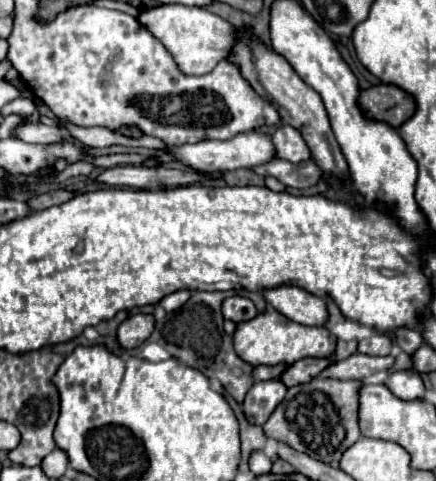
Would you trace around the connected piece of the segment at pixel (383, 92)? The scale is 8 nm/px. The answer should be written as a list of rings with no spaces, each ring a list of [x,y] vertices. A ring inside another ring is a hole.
[[[377,84],[361,92],[359,106],[367,118],[381,120],[393,128],[399,128],[405,120],[409,120],[415,114],[417,102],[399,86]]]

